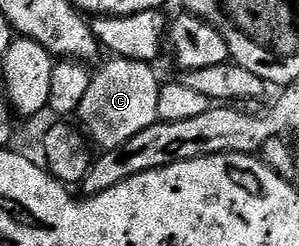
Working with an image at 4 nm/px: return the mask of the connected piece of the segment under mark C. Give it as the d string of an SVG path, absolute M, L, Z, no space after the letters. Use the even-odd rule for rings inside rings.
M119 58L109 59L109 64L99 73L93 75L90 82L90 90L86 90L86 98L82 98L82 106L78 113L79 127L86 133L87 139L97 144L97 149L107 150L120 148L134 134L142 134L150 125L158 119L158 94L162 83L161 77L156 77L156 72L147 60L122 60Z

